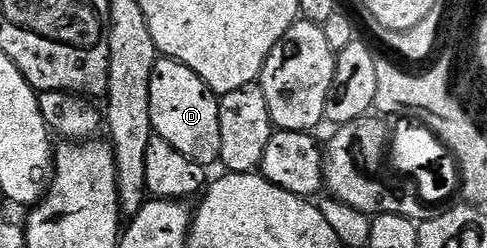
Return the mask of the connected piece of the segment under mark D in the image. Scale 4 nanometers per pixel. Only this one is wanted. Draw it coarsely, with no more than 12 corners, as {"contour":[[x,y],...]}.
{"contour":[[162,56],[151,71],[154,134],[220,162],[218,94]]}

